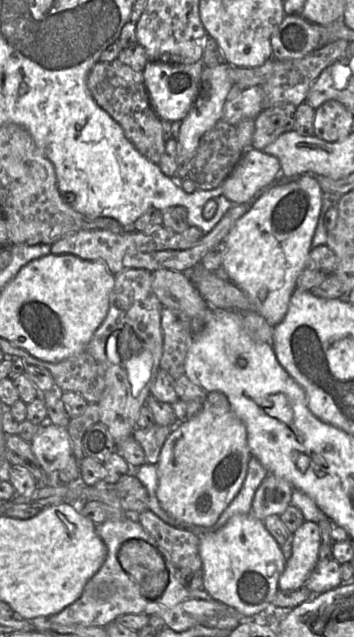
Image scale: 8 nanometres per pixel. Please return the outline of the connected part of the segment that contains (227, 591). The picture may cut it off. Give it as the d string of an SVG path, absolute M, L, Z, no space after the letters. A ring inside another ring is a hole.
M250 513L234 515L215 532L200 537L199 552L202 562L203 589L211 597L233 607L246 617L259 617L265 613L279 589L278 581L287 560L262 520Z

